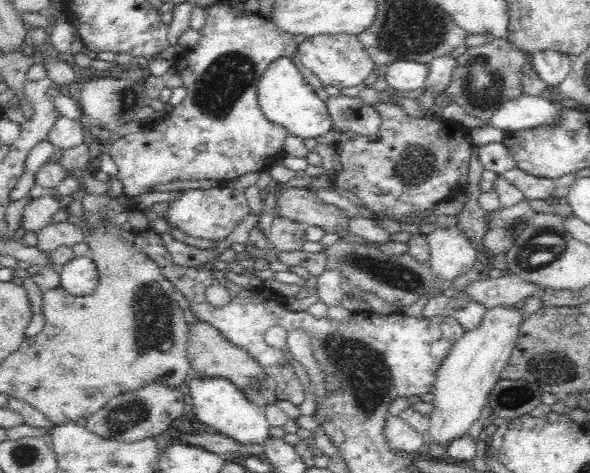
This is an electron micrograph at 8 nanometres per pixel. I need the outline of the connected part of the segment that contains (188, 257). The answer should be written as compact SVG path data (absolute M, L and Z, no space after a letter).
M148 224L146 230L149 230L149 232L159 231L161 242L171 255L171 260L179 266L195 268L200 264L209 262L216 255L214 249L201 250L173 239L171 235L167 234L166 229L157 230L153 224Z

